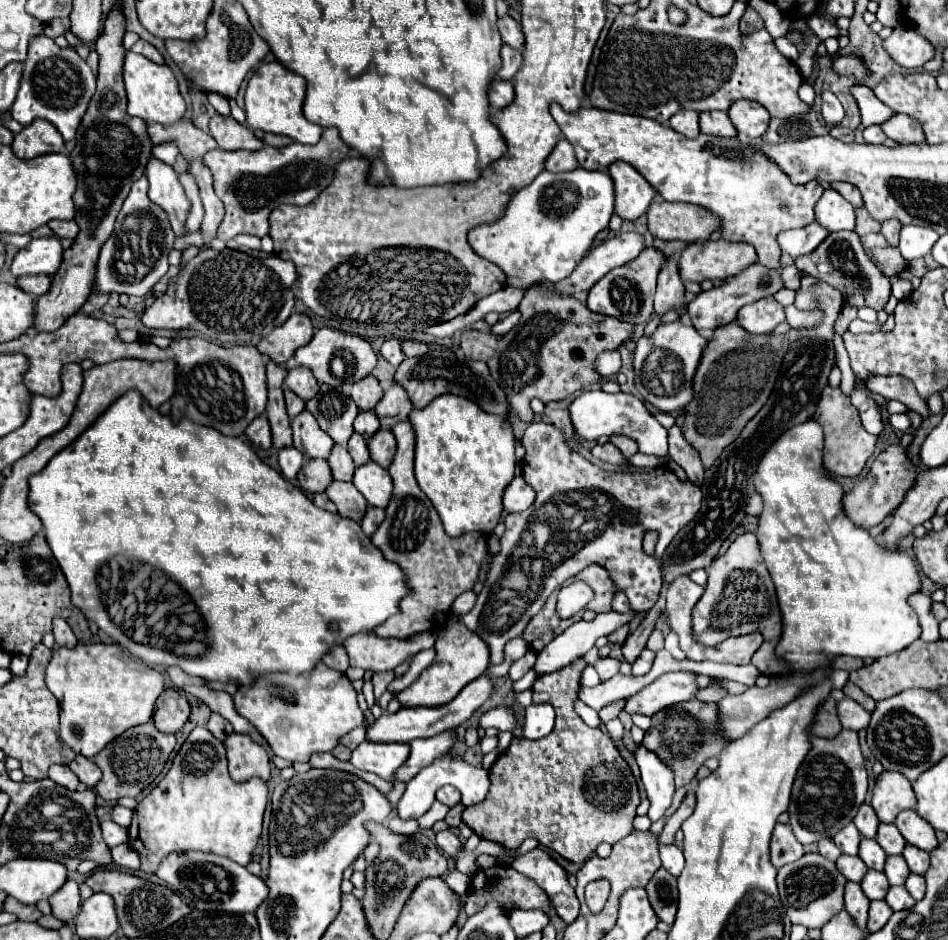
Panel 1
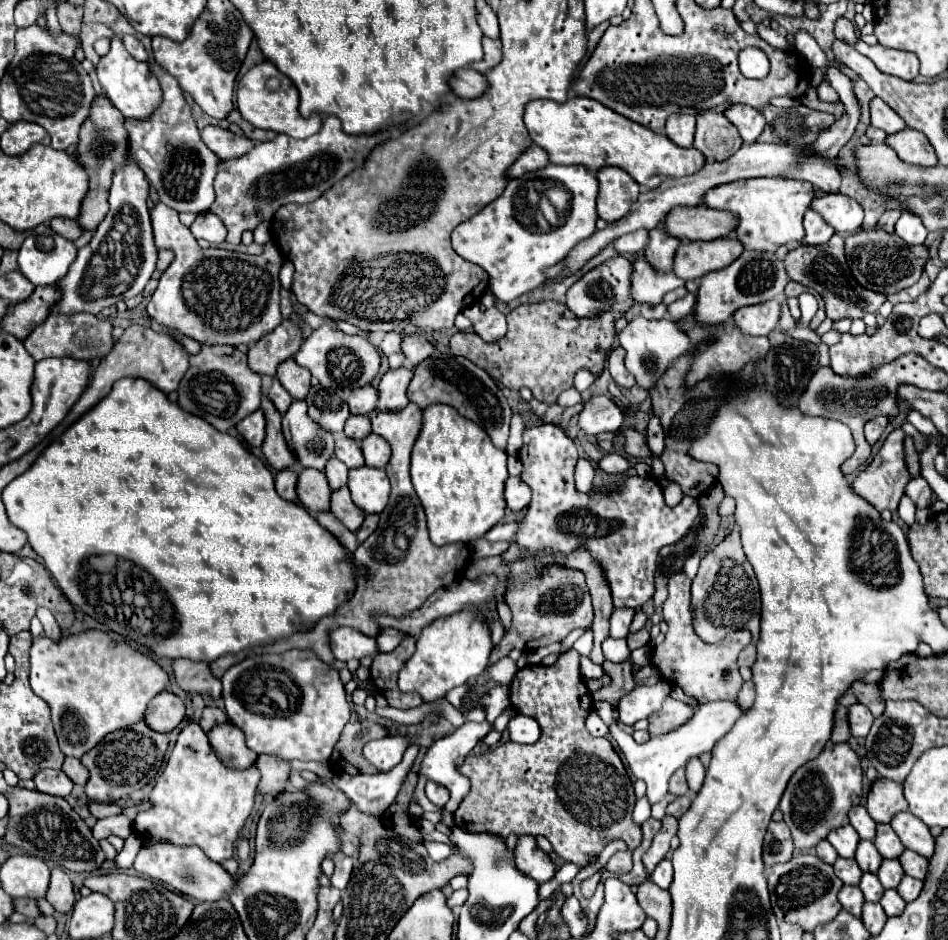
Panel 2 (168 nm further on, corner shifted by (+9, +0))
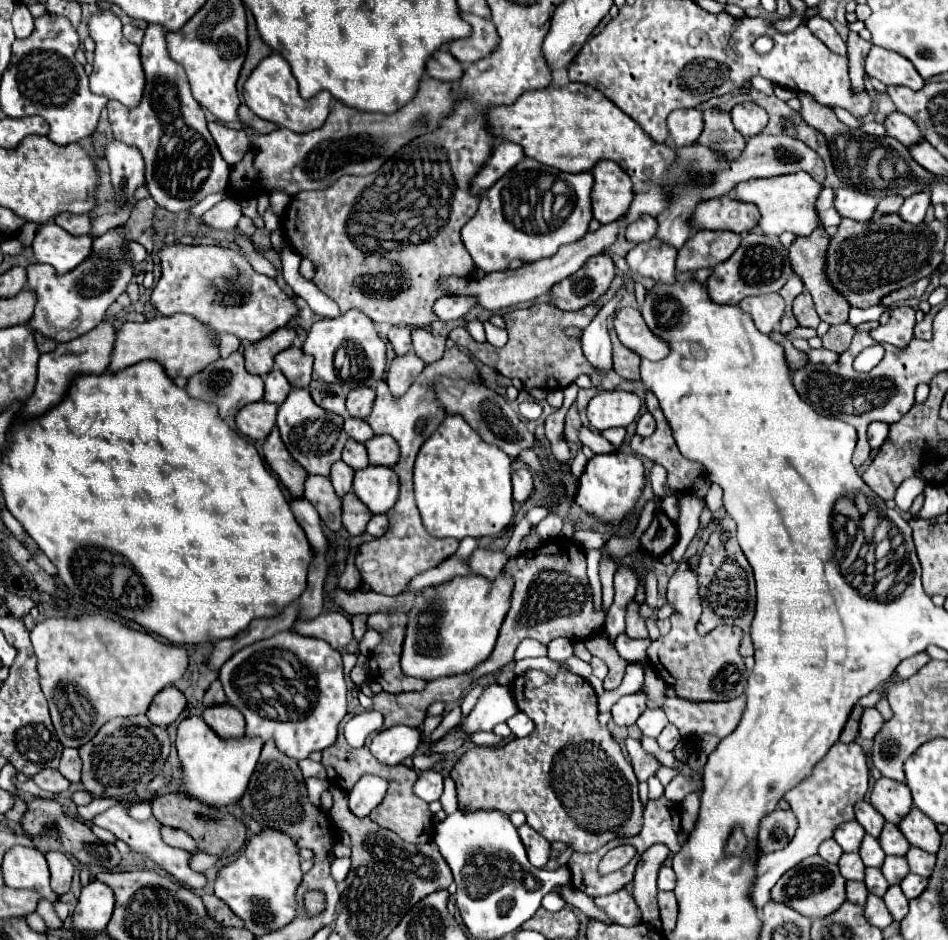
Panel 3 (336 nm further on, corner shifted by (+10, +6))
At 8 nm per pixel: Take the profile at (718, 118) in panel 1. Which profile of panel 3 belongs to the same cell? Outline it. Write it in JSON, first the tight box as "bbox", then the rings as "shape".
{"bbox":[698,109,746,155],"shape":[[[722,109],[704,111],[704,131],[698,137],[698,143],[720,155],[736,155],[742,147],[746,147],[746,139],[734,129],[730,115]]]}

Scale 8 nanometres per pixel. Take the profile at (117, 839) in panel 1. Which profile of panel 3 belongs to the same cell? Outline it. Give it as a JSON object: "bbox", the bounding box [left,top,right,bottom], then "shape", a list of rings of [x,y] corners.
{"bbox":[92,807,208,891],"shape":[[[112,807],[112,809],[108,809],[108,811],[100,813],[100,815],[96,815],[92,821],[94,821],[94,825],[112,831],[112,833],[114,833],[118,839],[122,839],[134,853],[138,853],[138,855],[142,855],[144,859],[150,859],[154,865],[162,867],[162,869],[164,869],[172,879],[176,879],[178,883],[182,883],[182,885],[186,885],[186,887],[190,887],[190,889],[198,889],[198,891],[206,887],[206,883],[208,883],[206,875],[190,869],[190,857],[192,857],[192,853],[190,853],[190,851],[184,851],[184,849],[176,849],[176,847],[166,845],[166,843],[162,841],[162,837],[160,837],[160,825],[156,823],[154,817],[150,817],[148,821],[134,821],[122,807]]]}

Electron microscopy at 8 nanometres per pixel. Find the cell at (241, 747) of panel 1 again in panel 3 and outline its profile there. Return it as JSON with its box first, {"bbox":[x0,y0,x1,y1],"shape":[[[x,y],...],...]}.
{"bbox":[202,705,244,739],"shape":[[[214,705],[204,709],[202,719],[222,737],[222,739],[242,739],[244,737],[244,715],[232,705]]]}

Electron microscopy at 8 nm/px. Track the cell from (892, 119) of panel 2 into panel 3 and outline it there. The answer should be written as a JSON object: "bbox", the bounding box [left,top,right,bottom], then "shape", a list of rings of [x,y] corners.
{"bbox":[884,111,922,147],"shape":[[[894,111],[890,113],[886,119],[884,119],[884,127],[886,127],[886,133],[890,137],[896,137],[900,143],[904,143],[906,147],[918,143],[922,139],[922,133],[920,129],[914,125],[914,121],[910,117],[906,117],[904,113],[900,111]]]}

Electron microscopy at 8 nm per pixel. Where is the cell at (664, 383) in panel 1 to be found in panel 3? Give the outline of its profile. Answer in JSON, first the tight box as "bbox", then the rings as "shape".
{"bbox":[614,307,670,361],"shape":[[[624,307],[618,311],[614,319],[614,329],[618,339],[630,347],[636,355],[650,361],[660,361],[670,353],[670,345],[664,339],[658,339],[642,319],[642,313],[632,307]]]}

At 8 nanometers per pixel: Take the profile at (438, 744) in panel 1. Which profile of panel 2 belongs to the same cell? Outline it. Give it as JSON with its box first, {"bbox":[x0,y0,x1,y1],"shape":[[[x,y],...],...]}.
{"bbox":[333,745,419,815],"shape":[[[411,745],[405,751],[403,761],[387,773],[333,775],[333,787],[341,789],[357,805],[359,811],[367,815],[381,815],[395,801],[417,753],[419,745]]]}

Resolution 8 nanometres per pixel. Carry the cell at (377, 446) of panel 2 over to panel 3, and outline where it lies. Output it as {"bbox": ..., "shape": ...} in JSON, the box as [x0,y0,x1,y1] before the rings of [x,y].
{"bbox":[364,435,400,467],"shape":[[[374,435],[370,439],[370,443],[364,443],[364,445],[368,449],[370,465],[392,467],[398,461],[398,457],[400,457],[398,443],[390,435]]]}

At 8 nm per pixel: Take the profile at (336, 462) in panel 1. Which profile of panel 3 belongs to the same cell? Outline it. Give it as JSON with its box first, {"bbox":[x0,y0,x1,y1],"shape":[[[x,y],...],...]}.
{"bbox":[330,461,354,497],"shape":[[[344,461],[334,463],[332,473],[330,473],[330,481],[332,481],[332,485],[340,497],[344,497],[352,489],[352,477],[354,477],[352,467],[346,467]]]}

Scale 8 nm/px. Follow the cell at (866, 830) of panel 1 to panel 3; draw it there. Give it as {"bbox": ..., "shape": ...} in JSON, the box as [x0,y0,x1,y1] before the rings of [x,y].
{"bbox":[854,801,884,837],"shape":[[[858,801],[854,805],[854,813],[856,813],[856,821],[866,829],[866,833],[870,833],[872,837],[878,837],[884,825],[884,817],[868,803],[868,801]]]}

